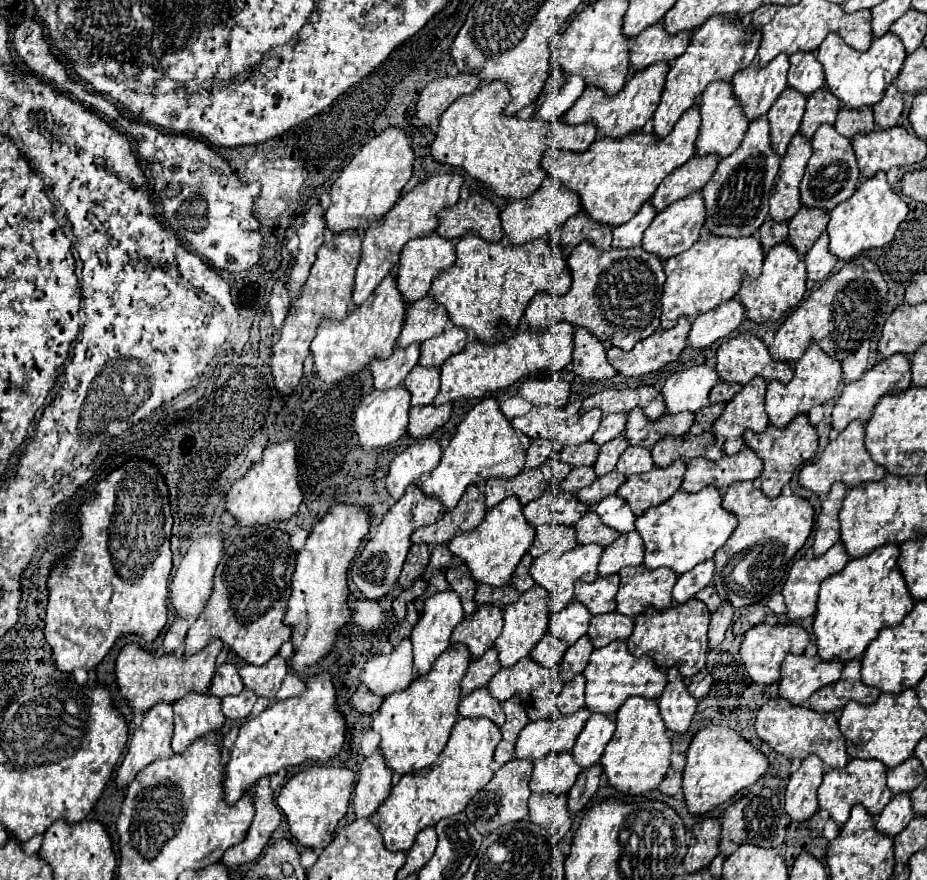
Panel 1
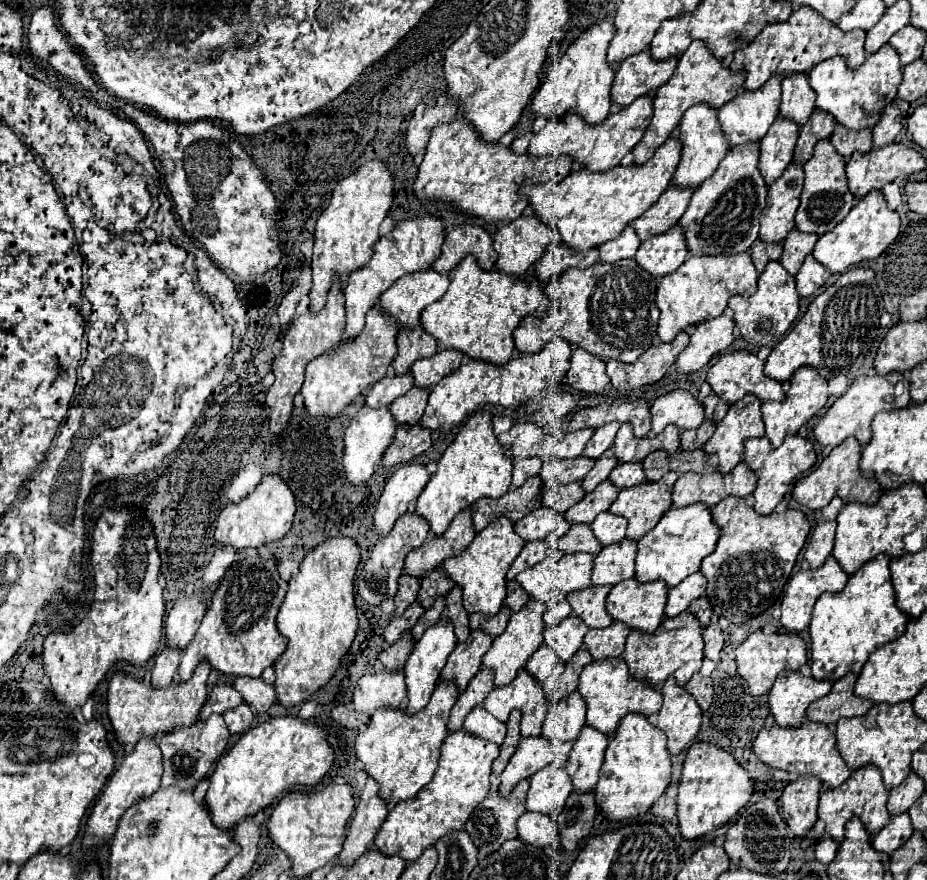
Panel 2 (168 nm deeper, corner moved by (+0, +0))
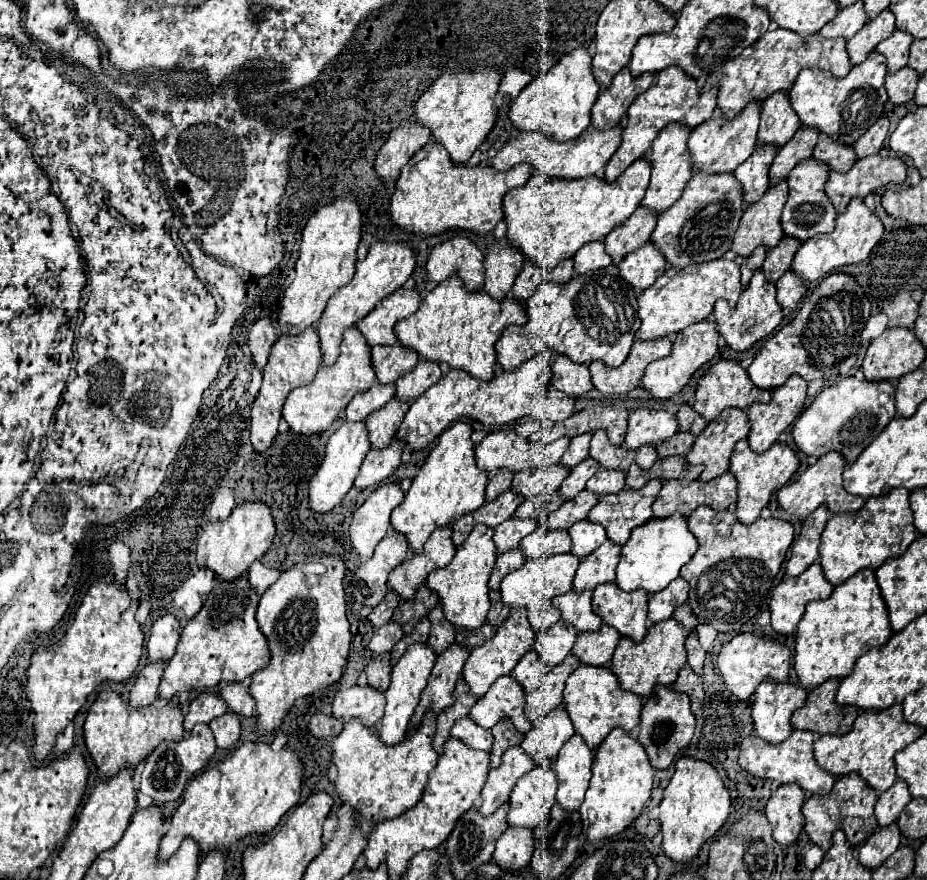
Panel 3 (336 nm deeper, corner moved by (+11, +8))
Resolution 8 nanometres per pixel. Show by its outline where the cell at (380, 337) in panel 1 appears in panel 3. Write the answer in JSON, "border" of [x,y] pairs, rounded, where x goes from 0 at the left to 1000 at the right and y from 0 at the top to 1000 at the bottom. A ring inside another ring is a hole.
{"border":[[[376,373],[370,380],[368,389],[368,402],[359,416],[346,416],[340,432],[333,439],[318,441],[305,461],[305,475],[310,477],[314,491],[318,493],[346,493],[351,491],[361,475],[372,466],[372,461],[381,455],[383,448],[389,448],[392,443],[398,443],[405,436],[405,423],[400,416],[400,395],[394,391],[394,384],[385,373]]]}

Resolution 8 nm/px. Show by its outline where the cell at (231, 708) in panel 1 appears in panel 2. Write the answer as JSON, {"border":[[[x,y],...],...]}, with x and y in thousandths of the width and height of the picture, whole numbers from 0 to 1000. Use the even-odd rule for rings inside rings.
{"border":[[[259,800],[255,805],[248,805],[246,809],[242,809],[242,818],[244,818],[244,825],[250,834],[261,834],[265,832],[270,825],[272,825],[272,807],[268,805],[268,800]]]}

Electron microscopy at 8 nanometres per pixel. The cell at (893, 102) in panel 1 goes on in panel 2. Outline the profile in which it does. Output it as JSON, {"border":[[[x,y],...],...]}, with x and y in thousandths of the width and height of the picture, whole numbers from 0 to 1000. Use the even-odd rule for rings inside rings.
{"border":[[[962,116],[958,118],[958,123],[954,123],[951,132],[949,132],[949,141],[945,141],[945,145],[941,145],[941,159],[943,166],[956,166],[960,161],[967,159],[967,155],[973,148],[973,127],[971,123]]]}

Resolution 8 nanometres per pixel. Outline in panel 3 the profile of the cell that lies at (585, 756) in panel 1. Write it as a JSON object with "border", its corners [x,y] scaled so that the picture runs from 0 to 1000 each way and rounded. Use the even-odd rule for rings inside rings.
{"border":[[[625,834],[616,836],[612,845],[605,850],[599,864],[601,880],[601,914],[609,918],[609,923],[622,923],[629,909],[629,902],[635,893],[638,884],[638,866],[640,855],[633,850]]]}

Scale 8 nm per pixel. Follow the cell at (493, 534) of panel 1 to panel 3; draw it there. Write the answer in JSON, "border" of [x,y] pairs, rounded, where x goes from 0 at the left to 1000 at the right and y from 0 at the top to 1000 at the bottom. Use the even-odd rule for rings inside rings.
{"border":[[[517,595],[515,600],[510,600],[504,614],[493,623],[487,641],[482,645],[476,645],[463,652],[461,664],[463,668],[467,668],[467,673],[471,673],[476,689],[478,689],[478,698],[491,714],[515,716],[517,711],[525,707],[525,695],[530,691],[525,659],[534,641],[534,634],[536,630],[534,630],[534,618],[532,618],[532,602]]]}

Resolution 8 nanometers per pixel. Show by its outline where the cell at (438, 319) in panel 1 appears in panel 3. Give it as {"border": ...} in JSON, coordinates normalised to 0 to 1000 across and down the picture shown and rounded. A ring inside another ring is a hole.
{"border":[[[430,391],[405,393],[400,398],[400,414],[411,436],[426,436],[435,425],[443,423],[450,416],[450,411],[450,402],[446,398],[441,400],[433,395]]]}

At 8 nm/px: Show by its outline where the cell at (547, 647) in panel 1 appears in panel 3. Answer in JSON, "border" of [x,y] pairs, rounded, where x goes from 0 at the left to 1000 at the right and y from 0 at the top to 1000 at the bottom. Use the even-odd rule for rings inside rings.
{"border":[[[571,739],[571,741],[560,750],[560,755],[553,759],[551,770],[562,777],[562,782],[564,782],[566,789],[571,789],[571,786],[575,786],[575,784],[584,777],[586,764],[588,764],[588,759],[586,759],[579,741]]]}

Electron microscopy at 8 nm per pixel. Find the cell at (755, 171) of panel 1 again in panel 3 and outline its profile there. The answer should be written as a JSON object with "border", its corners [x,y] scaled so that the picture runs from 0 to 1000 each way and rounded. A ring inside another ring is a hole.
{"border":[[[752,195],[739,211],[735,225],[709,248],[709,259],[702,266],[702,277],[713,284],[720,300],[726,305],[741,305],[743,300],[756,300],[771,293],[778,293],[791,275],[791,266],[802,245],[802,223],[799,211],[791,198],[756,198]]]}

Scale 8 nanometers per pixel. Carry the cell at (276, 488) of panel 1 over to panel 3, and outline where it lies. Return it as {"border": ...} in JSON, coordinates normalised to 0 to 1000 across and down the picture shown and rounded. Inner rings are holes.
{"border":[[[264,570],[256,575],[245,591],[223,595],[221,605],[213,616],[213,643],[230,648],[232,655],[241,661],[256,659],[262,652],[266,652],[269,643],[275,636],[282,636],[286,632],[294,616],[294,609],[297,595],[290,577],[284,575],[282,570]]]}

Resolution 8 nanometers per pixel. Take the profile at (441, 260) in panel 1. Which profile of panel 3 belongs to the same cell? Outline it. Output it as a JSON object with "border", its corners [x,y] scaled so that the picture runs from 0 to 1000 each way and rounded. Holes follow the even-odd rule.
{"border":[[[433,327],[417,336],[398,355],[387,368],[385,375],[392,380],[398,393],[422,393],[428,389],[424,370],[443,359],[452,350],[452,334],[446,327]]]}

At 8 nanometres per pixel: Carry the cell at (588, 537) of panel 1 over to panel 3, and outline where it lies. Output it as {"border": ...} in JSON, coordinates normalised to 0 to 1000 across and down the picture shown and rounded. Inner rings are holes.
{"border":[[[586,600],[573,605],[560,618],[560,625],[569,636],[609,630],[614,627],[614,623],[616,623],[616,614],[612,602],[586,602]]]}

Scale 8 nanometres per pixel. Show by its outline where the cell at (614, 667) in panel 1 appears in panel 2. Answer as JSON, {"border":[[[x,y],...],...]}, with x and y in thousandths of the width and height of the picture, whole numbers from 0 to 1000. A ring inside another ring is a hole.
{"border":[[[660,748],[660,750],[641,750],[630,759],[626,766],[624,786],[628,789],[632,798],[632,823],[639,827],[645,827],[652,834],[660,834],[677,809],[690,809],[695,814],[701,814],[712,807],[714,800],[714,786],[708,780],[701,780],[695,773],[688,773],[680,766],[673,748]]]}

